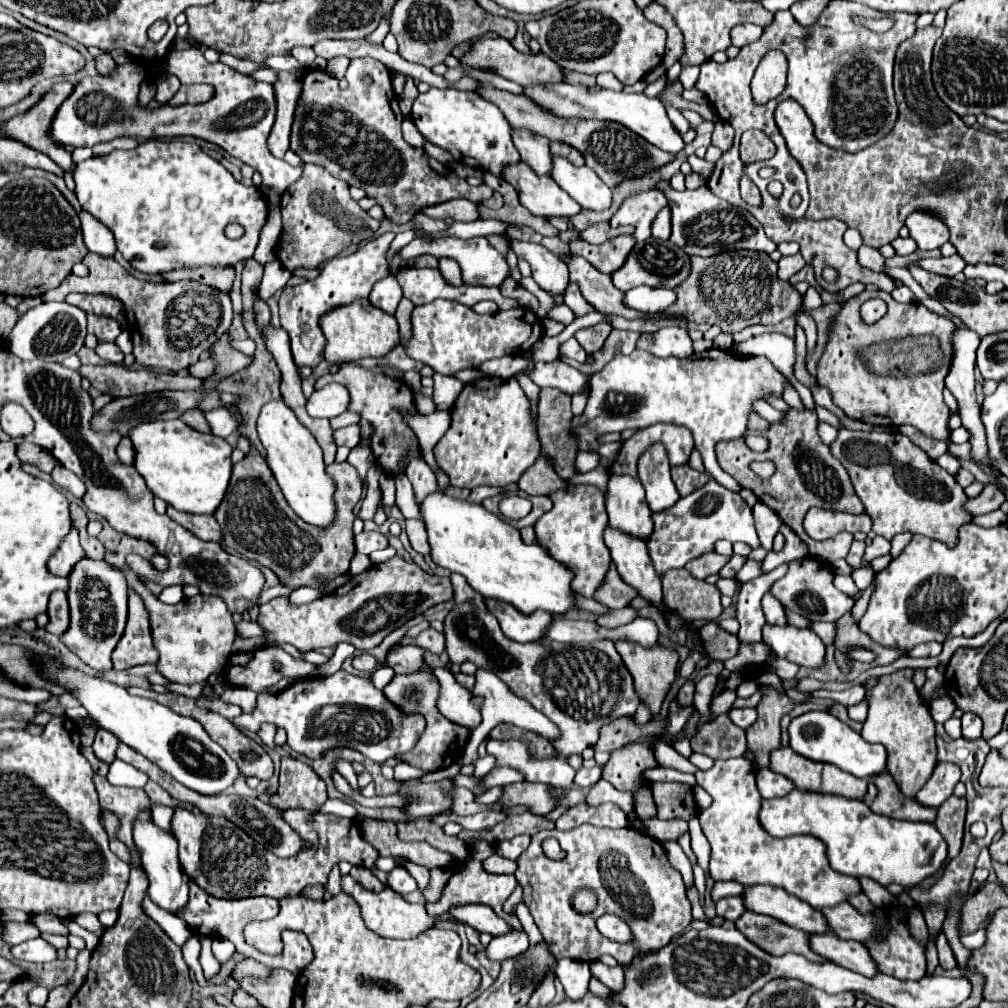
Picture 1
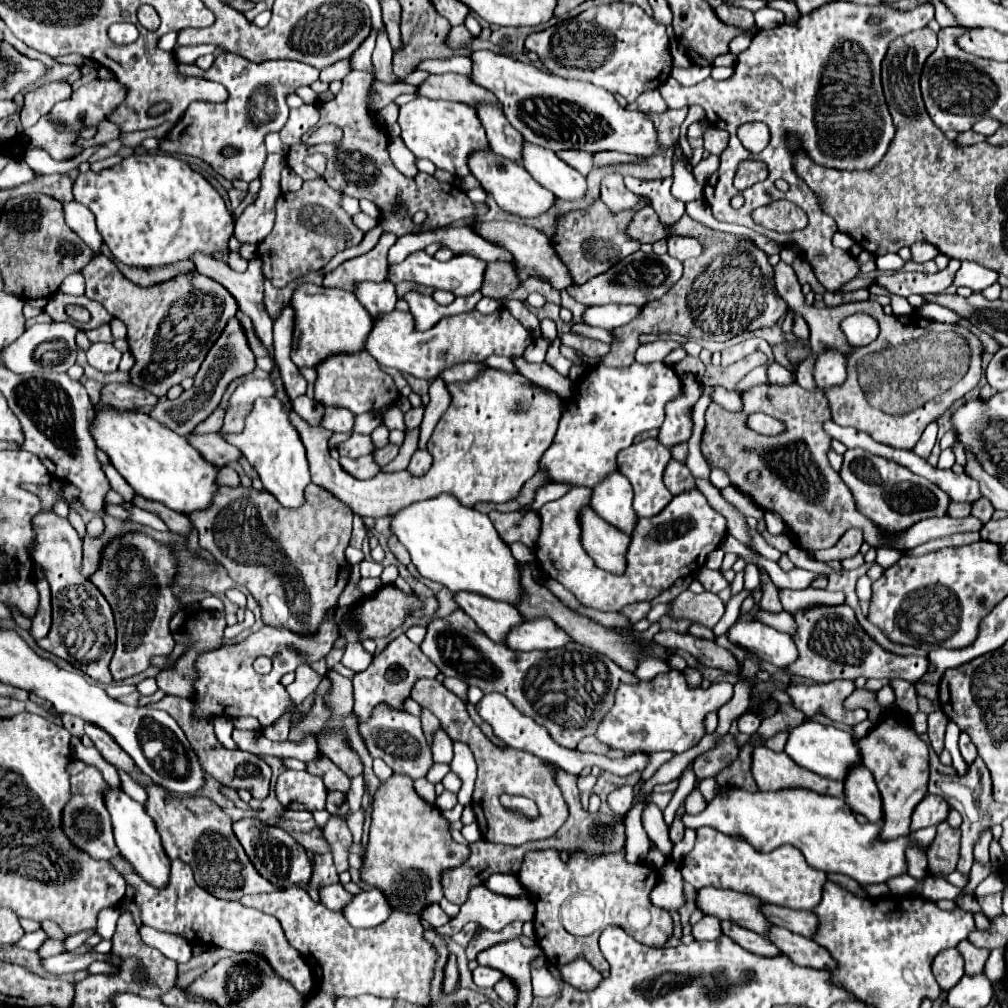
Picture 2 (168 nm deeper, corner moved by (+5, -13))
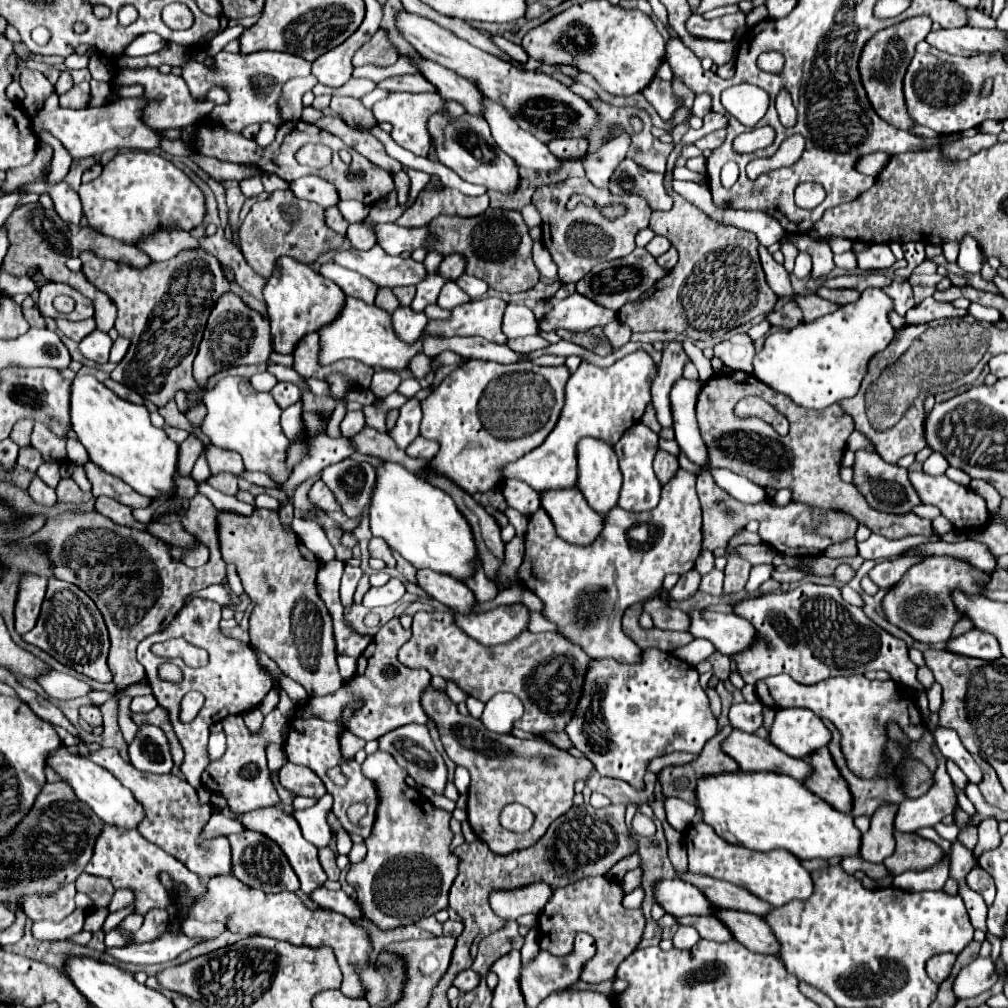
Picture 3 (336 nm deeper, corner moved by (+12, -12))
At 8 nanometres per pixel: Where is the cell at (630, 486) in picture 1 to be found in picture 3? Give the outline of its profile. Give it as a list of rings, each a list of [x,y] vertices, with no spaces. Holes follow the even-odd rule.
[[[585,436],[577,444],[577,464],[579,464],[577,488],[587,498],[589,506],[595,508],[595,512],[599,512],[601,516],[605,516],[613,506],[617,506],[617,496],[619,496],[621,482],[623,482],[623,476],[621,476],[621,470],[617,464],[617,454],[613,452],[613,446],[603,444],[603,440]]]

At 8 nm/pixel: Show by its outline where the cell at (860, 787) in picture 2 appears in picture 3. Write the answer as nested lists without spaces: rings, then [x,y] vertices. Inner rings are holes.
[[[819,748],[813,756],[807,756],[809,764],[813,764],[813,776],[805,780],[805,786],[831,804],[835,810],[849,814],[853,808],[853,798],[847,788],[847,782],[841,778],[839,770],[835,768],[831,754],[827,748]]]

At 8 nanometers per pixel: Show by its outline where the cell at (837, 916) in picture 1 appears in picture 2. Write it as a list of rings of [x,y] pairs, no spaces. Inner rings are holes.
[[[764,905],[762,909],[766,913],[766,917],[778,925],[784,927],[792,933],[798,933],[802,937],[814,939],[816,937],[816,929],[820,927],[818,917],[812,911],[794,911],[794,909],[786,909],[786,907],[778,907],[778,905]]]

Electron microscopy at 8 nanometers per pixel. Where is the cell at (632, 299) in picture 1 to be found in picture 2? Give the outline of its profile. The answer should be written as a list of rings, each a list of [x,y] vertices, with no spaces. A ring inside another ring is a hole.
[[[602,305],[602,307],[588,307],[584,313],[586,325],[602,327],[602,329],[616,329],[626,325],[628,321],[636,319],[640,309],[636,305]]]

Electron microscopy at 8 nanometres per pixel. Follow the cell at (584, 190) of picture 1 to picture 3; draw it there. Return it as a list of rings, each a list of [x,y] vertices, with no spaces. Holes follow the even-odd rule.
[[[483,96],[483,118],[487,120],[491,134],[495,142],[501,146],[503,152],[507,152],[519,166],[523,168],[543,168],[551,170],[559,166],[559,160],[549,152],[549,148],[531,136],[531,132],[525,132],[519,128],[517,120],[501,108],[501,104],[489,100]]]

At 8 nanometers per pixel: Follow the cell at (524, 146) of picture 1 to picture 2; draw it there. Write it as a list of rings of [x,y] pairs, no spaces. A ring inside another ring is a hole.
[[[478,105],[476,111],[486,129],[486,137],[492,145],[492,151],[522,165],[520,149],[524,149],[524,137],[520,137],[520,131],[512,129],[504,113],[492,105]]]

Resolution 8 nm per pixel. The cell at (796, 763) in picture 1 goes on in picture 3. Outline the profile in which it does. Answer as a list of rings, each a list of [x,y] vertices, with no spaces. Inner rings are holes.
[[[735,728],[721,742],[721,748],[741,766],[741,770],[779,772],[779,774],[793,776],[795,780],[801,782],[811,774],[811,766],[805,760],[781,752],[769,740],[763,740],[755,734],[747,734]]]

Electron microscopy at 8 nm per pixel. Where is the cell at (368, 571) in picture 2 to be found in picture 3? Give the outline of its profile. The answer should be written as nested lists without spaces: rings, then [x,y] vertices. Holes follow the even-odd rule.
[[[351,564],[345,566],[345,572],[343,572],[341,578],[341,600],[343,600],[343,606],[345,606],[345,608],[354,605],[353,592],[355,592],[357,582],[359,582],[361,576],[363,576],[361,568],[355,568],[355,566],[351,566]]]

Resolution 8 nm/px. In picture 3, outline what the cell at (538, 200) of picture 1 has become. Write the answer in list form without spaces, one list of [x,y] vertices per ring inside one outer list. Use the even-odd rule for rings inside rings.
[[[437,112],[429,118],[427,124],[429,136],[435,146],[435,154],[441,164],[451,168],[459,178],[471,184],[483,184],[489,190],[501,190],[501,192],[511,192],[519,184],[517,176],[517,164],[513,162],[511,156],[501,152],[497,148],[497,142],[493,140],[487,122],[481,116],[459,116],[459,118],[449,118],[449,114]]]

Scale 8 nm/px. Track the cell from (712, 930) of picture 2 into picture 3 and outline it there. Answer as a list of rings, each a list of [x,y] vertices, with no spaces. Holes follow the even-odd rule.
[[[681,926],[677,930],[677,934],[673,936],[673,946],[679,948],[679,950],[689,950],[693,944],[697,944],[697,940],[699,940],[699,934],[697,934],[695,928]]]

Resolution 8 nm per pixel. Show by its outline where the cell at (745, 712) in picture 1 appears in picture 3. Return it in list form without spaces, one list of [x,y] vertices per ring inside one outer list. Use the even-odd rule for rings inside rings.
[[[741,702],[733,704],[729,710],[729,720],[733,728],[741,728],[743,732],[755,732],[763,724],[763,704],[761,702]]]

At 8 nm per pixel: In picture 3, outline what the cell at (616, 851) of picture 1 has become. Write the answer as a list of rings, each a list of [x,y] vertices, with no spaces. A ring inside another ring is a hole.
[[[603,876],[583,878],[565,888],[553,890],[551,902],[539,916],[539,946],[555,956],[569,954],[569,944],[573,944],[577,932],[589,932],[595,938],[595,956],[585,962],[583,982],[599,984],[611,980],[611,968],[617,968],[625,956],[629,956],[641,942],[645,928],[645,918],[641,910],[625,910],[621,906],[623,892],[617,882],[611,882]]]

